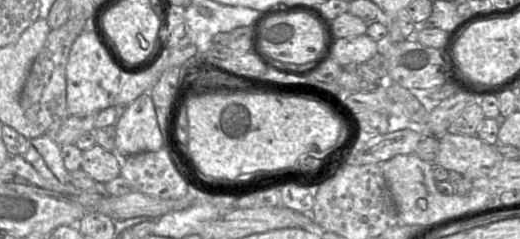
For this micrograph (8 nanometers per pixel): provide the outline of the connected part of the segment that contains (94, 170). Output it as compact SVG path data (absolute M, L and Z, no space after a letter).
M95 145L83 152L81 169L97 183L107 183L120 176L122 159L115 151Z

